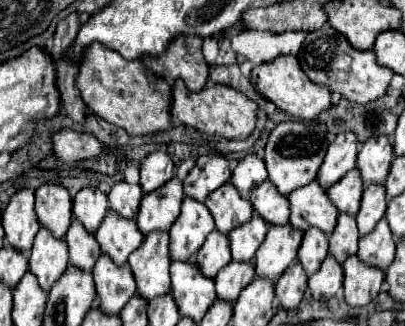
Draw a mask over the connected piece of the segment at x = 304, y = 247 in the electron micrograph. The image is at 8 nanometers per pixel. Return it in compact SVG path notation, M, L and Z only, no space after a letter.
M308 229L298 249L298 261L308 275L316 273L328 255L328 235L320 229Z

